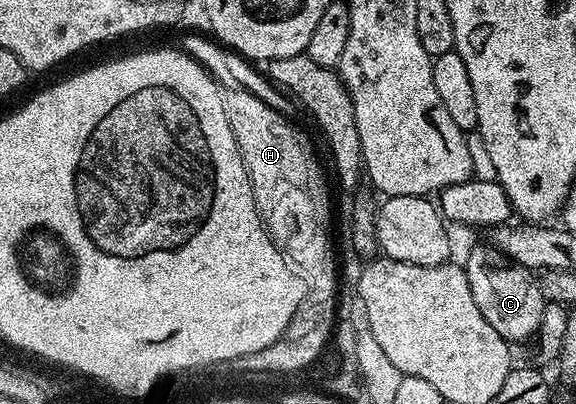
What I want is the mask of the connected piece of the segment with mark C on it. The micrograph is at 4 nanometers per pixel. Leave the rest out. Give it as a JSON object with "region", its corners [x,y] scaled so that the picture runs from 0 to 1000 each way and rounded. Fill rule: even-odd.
{"region":[[[854,604],[825,611],[804,641],[804,656],[811,703],[818,703],[818,733],[825,733],[825,755],[839,772],[839,792],[845,792],[845,802],[885,851],[910,837],[924,839],[939,809],[948,752],[934,691]]]}

